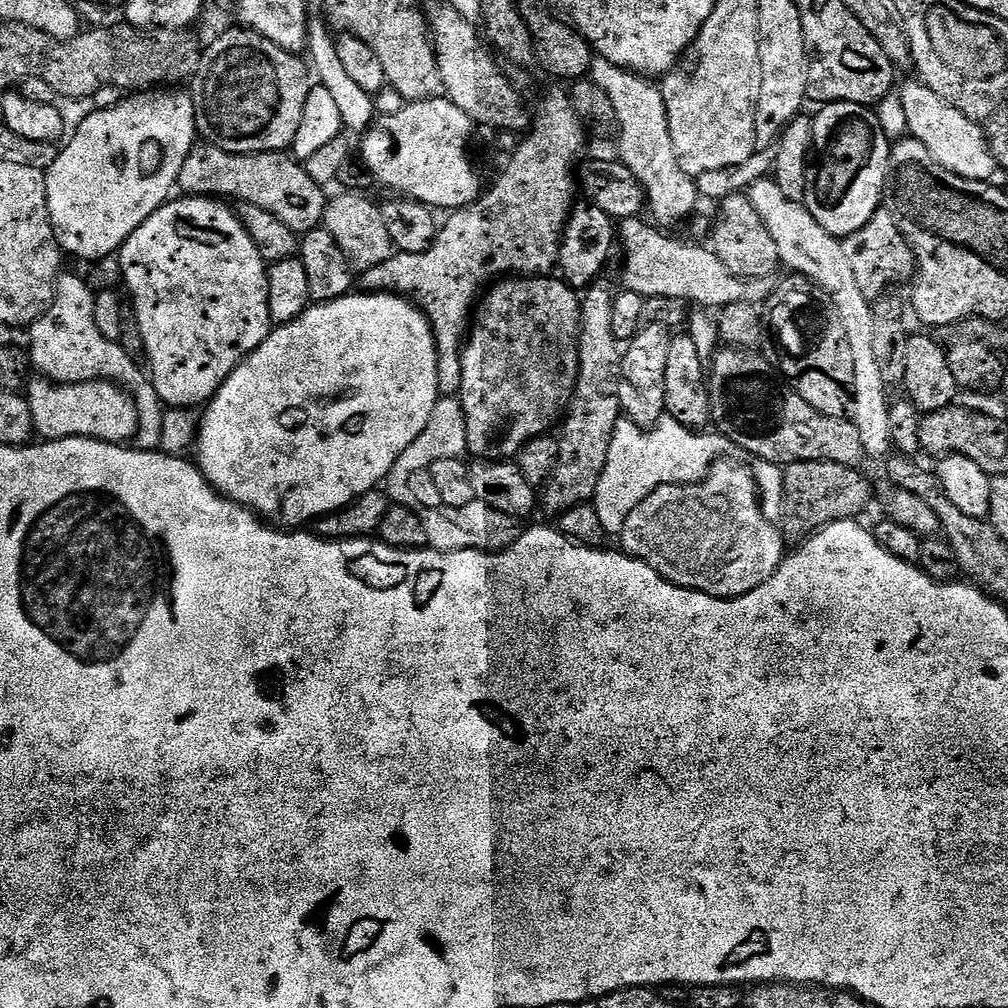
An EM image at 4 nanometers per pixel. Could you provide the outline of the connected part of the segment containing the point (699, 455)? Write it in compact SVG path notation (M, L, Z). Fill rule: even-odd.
M667 414L649 429L639 428L632 420L621 418L610 442L610 454L606 454L606 470L602 470L594 501L605 533L620 533L626 526L626 518L630 518L630 510L658 490L658 486L697 484L717 460L733 451L734 445L727 437L704 435L708 434L682 426L682 422Z

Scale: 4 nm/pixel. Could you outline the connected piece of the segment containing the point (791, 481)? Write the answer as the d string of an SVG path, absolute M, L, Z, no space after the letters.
M794 462L784 468L784 505L778 527L787 543L799 546L839 520L856 520L872 504L872 488L863 471L838 462Z

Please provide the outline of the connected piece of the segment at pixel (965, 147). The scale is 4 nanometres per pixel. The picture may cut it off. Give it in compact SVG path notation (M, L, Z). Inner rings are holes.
M912 78L912 81L904 89L899 90L898 97L902 102L903 109L906 110L906 122L911 139L922 142L922 146L926 146L926 150L930 150L930 154L934 154L934 158L939 164L946 166L946 170L950 170L962 178L987 181L993 179L994 153L992 145L985 129L977 121L971 120L966 114L962 114L962 110L954 110L954 106L950 106L942 98L938 98L938 94L934 94L934 90L930 90L927 84L916 78Z

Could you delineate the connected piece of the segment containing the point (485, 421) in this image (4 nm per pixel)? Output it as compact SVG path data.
M516 274L511 278L497 279L483 293L475 309L474 323L467 333L464 351L460 354L462 382L458 393L460 405L466 414L468 452L474 454L473 457L493 462L514 458L526 442L545 435L551 429L548 427L565 415L572 400L580 365L581 297L571 284L560 278L552 278L548 274Z

